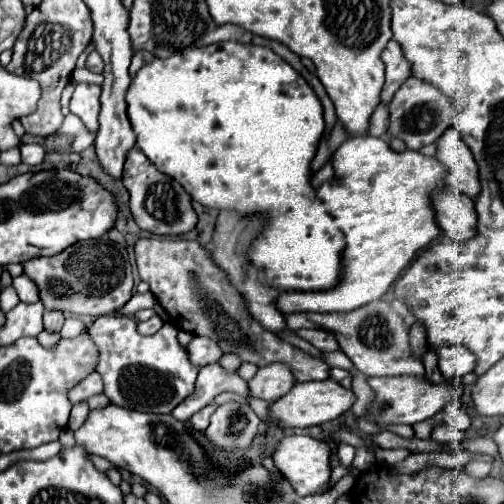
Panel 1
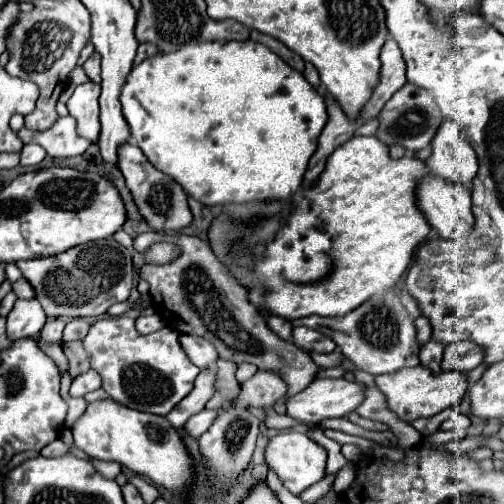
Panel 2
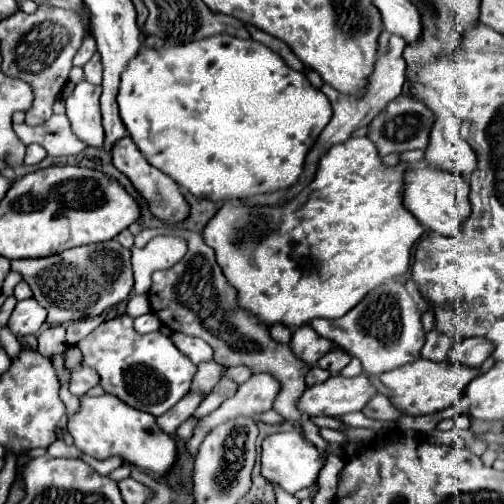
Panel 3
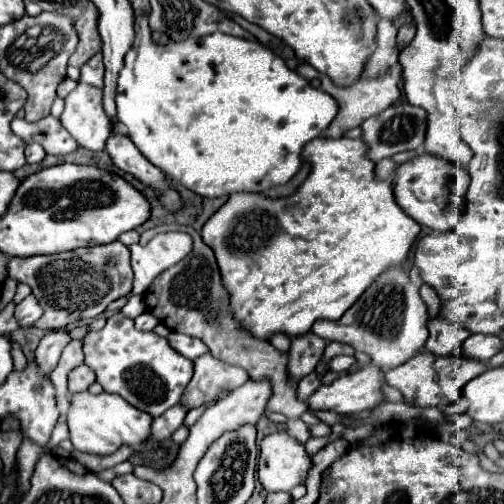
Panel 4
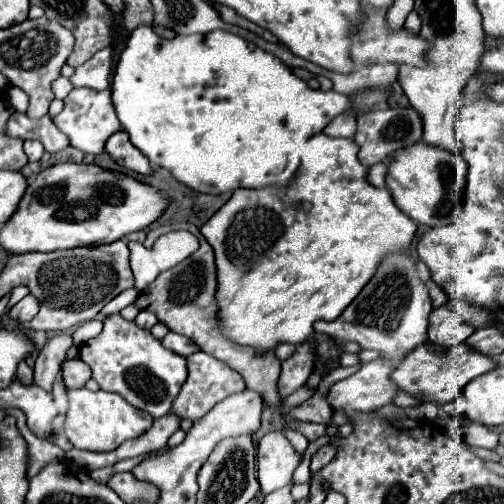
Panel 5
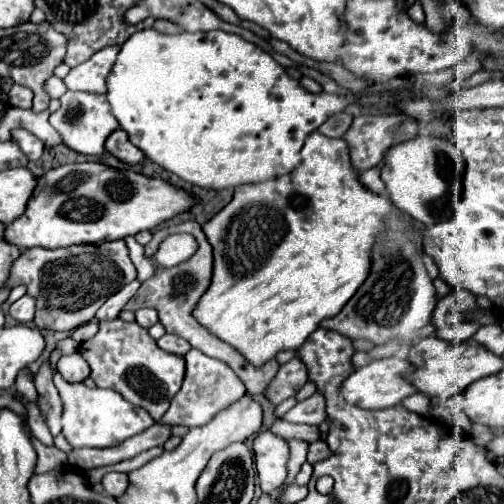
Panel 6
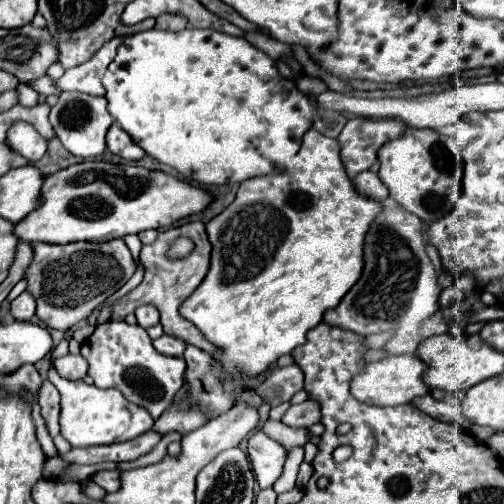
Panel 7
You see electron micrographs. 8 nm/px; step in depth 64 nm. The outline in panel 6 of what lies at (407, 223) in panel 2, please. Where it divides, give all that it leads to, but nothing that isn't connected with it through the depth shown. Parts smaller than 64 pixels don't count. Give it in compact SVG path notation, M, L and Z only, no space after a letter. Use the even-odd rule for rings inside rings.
M312 132L306 138L306 144L302 148L302 154L300 150L298 158L300 158L300 166L284 178L268 180L264 184L246 184L246 186L236 188L230 204L226 204L212 220L208 220L202 226L208 242L214 248L214 274L212 274L212 284L210 284L208 292L204 294L204 298L200 300L200 304L194 310L194 316L196 316L196 320L200 320L200 324L210 328L214 336L228 342L236 350L240 350L242 356L246 360L250 360L252 364L264 364L266 360L274 358L280 350L298 350L306 342L306 338L318 328L320 320L326 320L328 316L336 316L344 308L344 304L356 294L360 284L368 278L368 272L372 268L372 250L374 250L376 238L384 232L384 218L390 214L398 214L398 210L392 206L392 202L386 194L374 194L358 180L360 170L356 170L352 166L350 148L342 138L328 138L320 132Z

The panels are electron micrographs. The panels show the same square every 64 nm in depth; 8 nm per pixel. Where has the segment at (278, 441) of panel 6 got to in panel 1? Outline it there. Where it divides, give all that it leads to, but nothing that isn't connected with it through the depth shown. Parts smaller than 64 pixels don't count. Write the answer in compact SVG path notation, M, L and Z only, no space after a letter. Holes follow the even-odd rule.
M286 436L274 450L274 464L276 468L292 480L292 486L300 496L308 494L324 494L330 488L330 474L332 474L332 450L326 442L314 440L310 436Z

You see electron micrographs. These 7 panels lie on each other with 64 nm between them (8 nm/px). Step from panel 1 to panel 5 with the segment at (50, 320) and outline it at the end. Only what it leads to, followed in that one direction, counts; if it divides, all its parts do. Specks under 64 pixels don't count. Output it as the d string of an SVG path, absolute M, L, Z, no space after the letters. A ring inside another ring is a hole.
M66 332L56 334L50 340L46 340L42 350L38 352L36 366L34 366L34 382L40 388L44 386L48 392L52 390L52 382L56 374L60 372L60 360L66 356L66 350L70 346L72 346L72 336Z

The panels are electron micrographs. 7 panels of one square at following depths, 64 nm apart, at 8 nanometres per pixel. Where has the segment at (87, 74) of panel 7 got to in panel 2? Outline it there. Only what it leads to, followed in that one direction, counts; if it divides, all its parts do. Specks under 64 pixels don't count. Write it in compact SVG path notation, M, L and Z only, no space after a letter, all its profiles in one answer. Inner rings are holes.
M92 54L86 62L84 62L84 70L90 76L92 82L100 82L100 56Z

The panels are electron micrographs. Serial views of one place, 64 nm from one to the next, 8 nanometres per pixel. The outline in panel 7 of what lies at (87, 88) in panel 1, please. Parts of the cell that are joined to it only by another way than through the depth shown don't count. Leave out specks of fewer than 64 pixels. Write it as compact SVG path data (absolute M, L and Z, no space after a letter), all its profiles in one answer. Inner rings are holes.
M62 92L58 104L50 112L50 124L64 144L64 148L80 158L100 156L106 150L106 132L114 124L114 118L106 110L108 102L104 96L90 96L82 92Z

